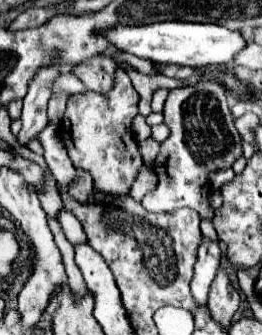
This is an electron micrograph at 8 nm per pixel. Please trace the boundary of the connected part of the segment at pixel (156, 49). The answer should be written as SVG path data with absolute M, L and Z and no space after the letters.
M166 21L152 25L118 25L106 31L112 47L120 51L128 51L136 57L154 61L154 63L176 63L190 67L206 67L206 65L232 65L236 53L246 47L246 39L240 31L230 31L226 27L218 27L216 23L184 23L184 21Z

